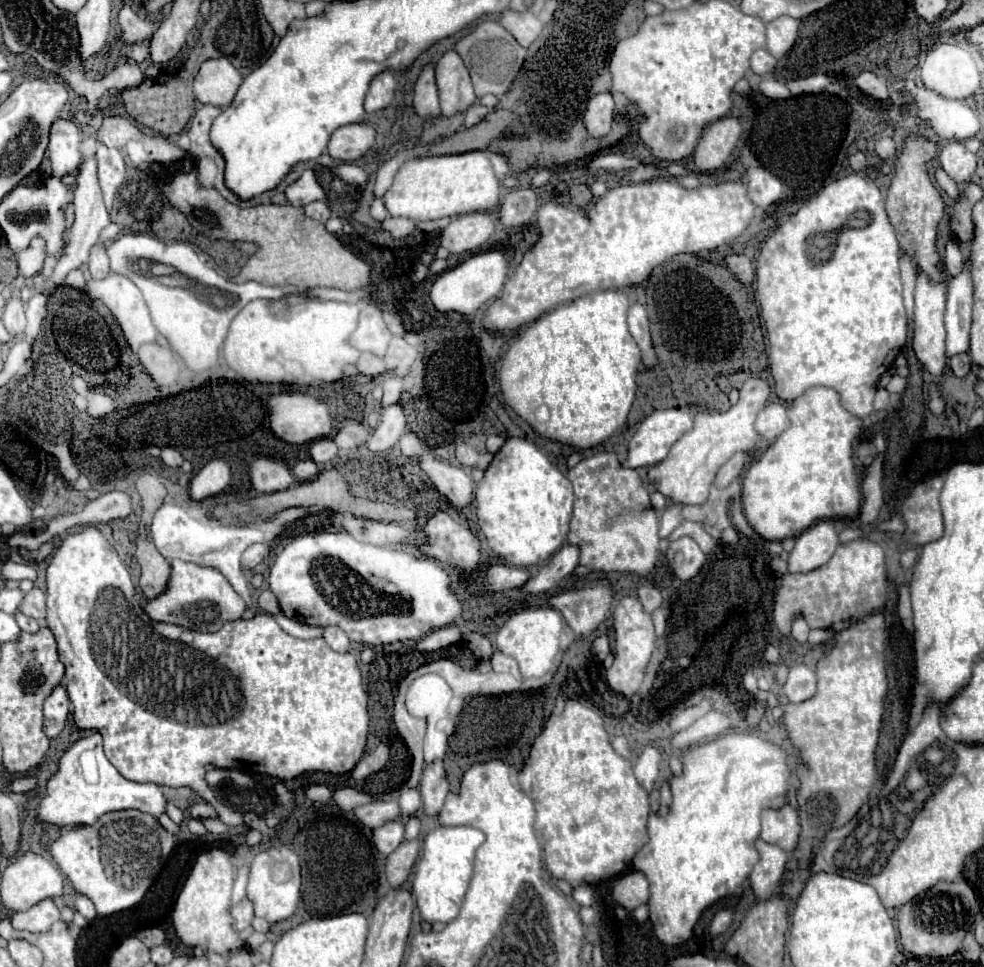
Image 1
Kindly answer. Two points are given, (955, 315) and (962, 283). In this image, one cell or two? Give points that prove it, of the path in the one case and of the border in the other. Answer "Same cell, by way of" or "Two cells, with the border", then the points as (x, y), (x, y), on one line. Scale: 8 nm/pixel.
Same cell, by way of (952, 303)

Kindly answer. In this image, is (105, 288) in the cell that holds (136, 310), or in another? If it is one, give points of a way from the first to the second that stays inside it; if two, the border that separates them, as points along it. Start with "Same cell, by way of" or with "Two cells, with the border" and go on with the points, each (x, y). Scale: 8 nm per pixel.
Same cell, by way of (126, 308)

